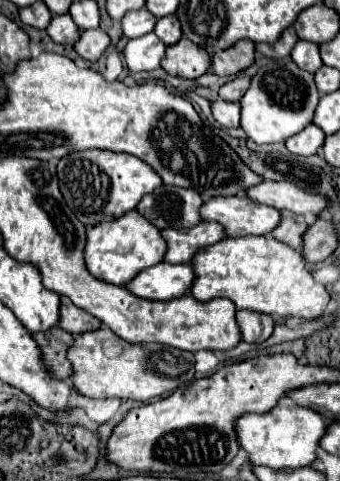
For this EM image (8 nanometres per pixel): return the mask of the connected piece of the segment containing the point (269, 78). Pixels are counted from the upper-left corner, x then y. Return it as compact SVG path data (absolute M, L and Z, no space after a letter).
M280 59L276 71L272 69L272 65L264 65L252 77L250 89L240 99L240 107L242 107L240 125L254 143L286 141L288 137L300 133L306 125L312 123L314 111L318 107L318 99L320 93L316 89L314 75L302 71L292 59Z

